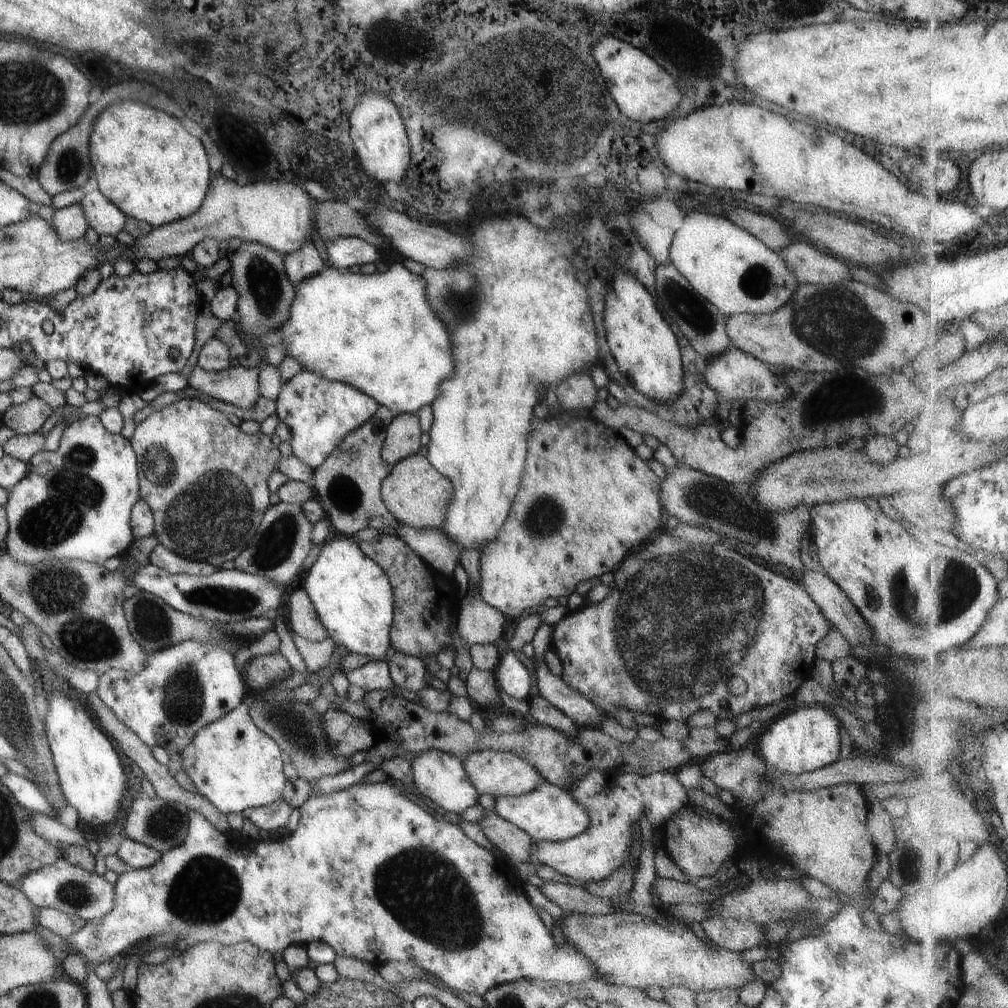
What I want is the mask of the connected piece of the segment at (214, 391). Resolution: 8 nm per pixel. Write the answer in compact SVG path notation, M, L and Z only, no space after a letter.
M197 364L187 376L188 386L213 399L249 410L259 398L257 367L228 366L219 371L206 371Z

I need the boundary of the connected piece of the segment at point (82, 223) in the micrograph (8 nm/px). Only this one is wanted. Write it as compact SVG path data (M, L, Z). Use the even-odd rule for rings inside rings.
M74 203L54 209L49 226L57 232L57 238L70 241L82 237L89 224L79 203Z

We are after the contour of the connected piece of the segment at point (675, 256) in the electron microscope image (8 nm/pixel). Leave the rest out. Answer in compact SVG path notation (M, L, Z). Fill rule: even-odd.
M689 212L687 220L683 218L681 228L673 234L673 242L667 256L670 263L679 271L679 274L683 275L683 278L687 279L699 296L729 317L741 313L761 315L775 312L781 304L789 300L789 296L799 284L795 274L785 266L785 261L781 260L777 251L767 248L765 244L753 238L743 228L735 226L733 222L721 216L713 216L713 214Z

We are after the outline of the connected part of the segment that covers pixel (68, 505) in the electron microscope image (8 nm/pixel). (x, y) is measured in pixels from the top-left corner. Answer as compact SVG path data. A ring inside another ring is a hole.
M97 415L80 417L63 428L57 450L39 451L26 462L25 476L9 490L4 504L8 531L4 548L21 564L51 560L83 560L103 565L111 556L120 557L134 541L130 512L138 495L137 461L129 439L103 428Z

